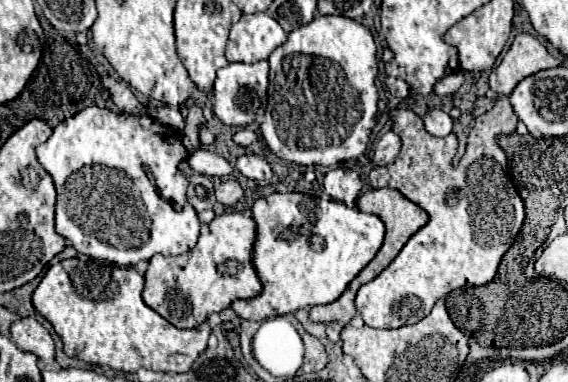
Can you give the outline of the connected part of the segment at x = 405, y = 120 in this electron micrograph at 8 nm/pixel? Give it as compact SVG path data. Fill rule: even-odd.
M500 97L488 113L476 119L466 155L458 167L452 167L456 155L454 133L442 139L430 135L412 109L394 109L390 115L394 119L392 131L400 135L402 149L394 163L370 171L370 185L398 189L412 203L420 205L430 221L410 237L396 259L376 279L358 289L356 309L368 327L378 329L418 323L450 291L464 285L490 283L502 255L516 241L512 235L520 233L526 217L524 201L508 177L506 155L496 143L496 133L510 133L508 129L516 129L518 123L508 97Z

